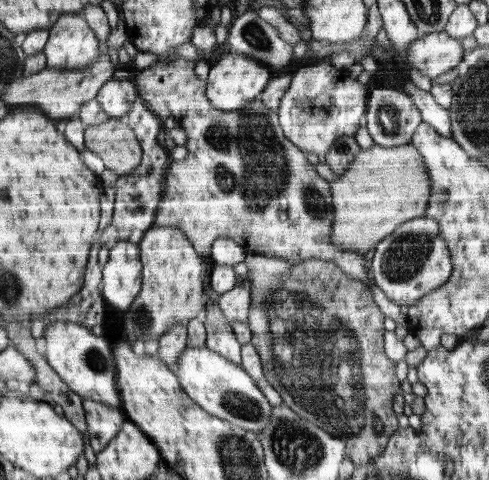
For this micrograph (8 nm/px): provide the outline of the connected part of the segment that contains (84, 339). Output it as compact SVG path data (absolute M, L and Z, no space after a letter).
M48 322L44 327L44 358L72 392L81 398L121 408L120 390L116 386L116 363L112 356L111 337L96 336L87 327L74 322Z

